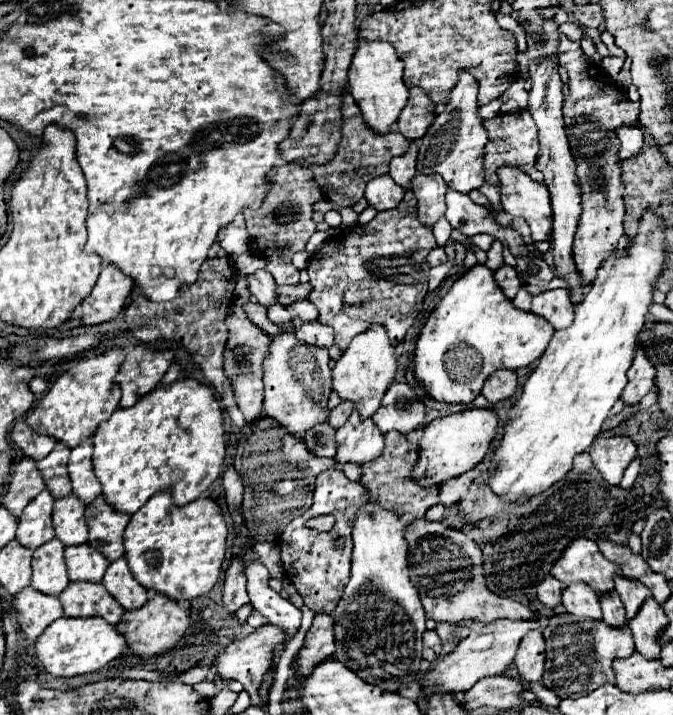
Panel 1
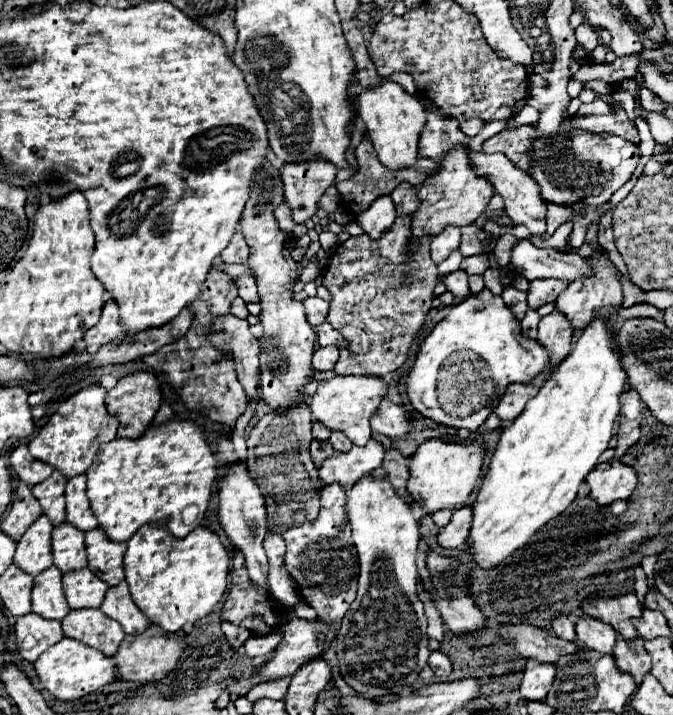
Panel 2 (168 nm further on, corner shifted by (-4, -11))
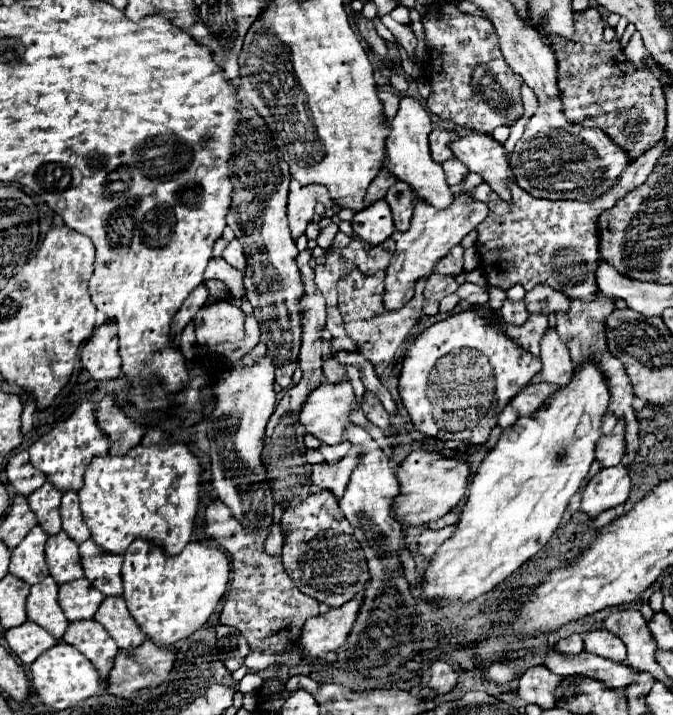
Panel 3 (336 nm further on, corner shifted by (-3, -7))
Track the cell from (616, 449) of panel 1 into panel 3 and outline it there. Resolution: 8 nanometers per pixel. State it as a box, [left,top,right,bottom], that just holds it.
[580,465,630,519]

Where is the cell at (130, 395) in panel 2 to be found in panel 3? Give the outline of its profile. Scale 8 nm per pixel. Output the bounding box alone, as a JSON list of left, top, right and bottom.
[96,397,144,455]

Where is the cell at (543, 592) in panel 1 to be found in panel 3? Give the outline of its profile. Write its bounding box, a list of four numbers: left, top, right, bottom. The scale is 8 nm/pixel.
[556,635,584,655]

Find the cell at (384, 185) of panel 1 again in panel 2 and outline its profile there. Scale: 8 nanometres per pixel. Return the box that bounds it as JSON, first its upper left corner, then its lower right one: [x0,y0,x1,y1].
[357,195,397,239]

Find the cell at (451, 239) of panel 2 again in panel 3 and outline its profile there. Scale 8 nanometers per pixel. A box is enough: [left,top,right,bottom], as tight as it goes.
[436,245,464,277]

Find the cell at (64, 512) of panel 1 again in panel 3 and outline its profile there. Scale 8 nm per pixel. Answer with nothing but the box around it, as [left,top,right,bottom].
[46,531,84,585]

